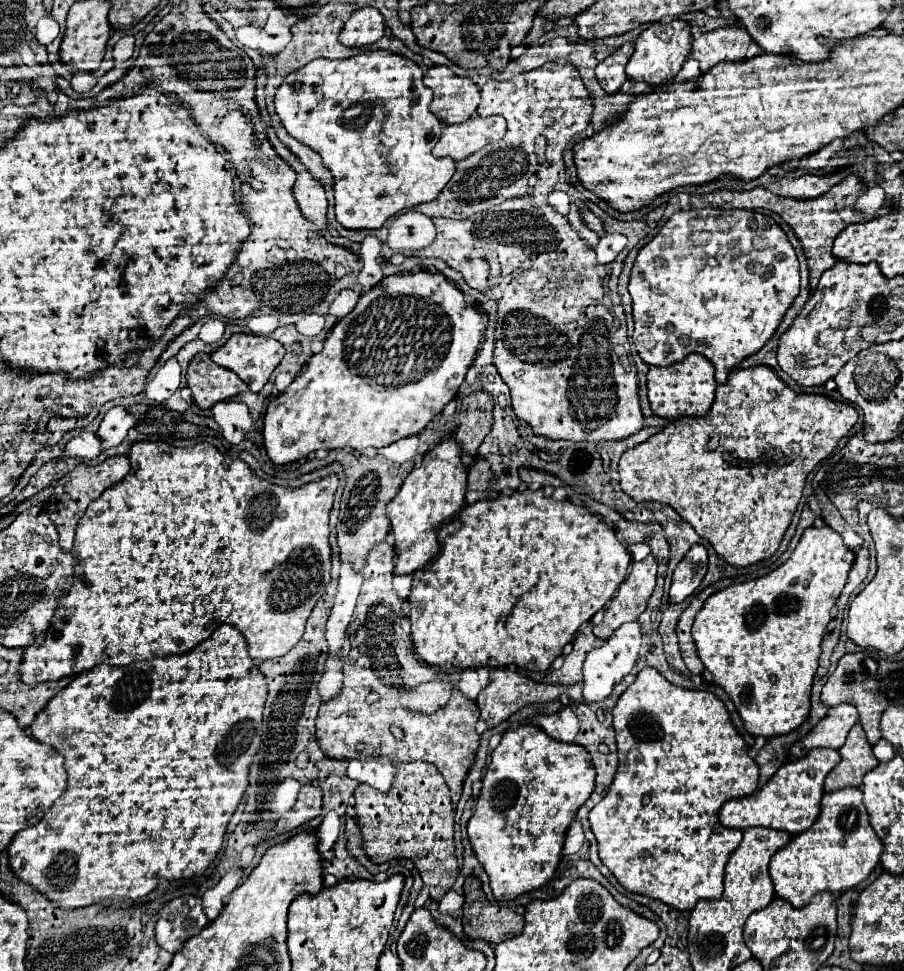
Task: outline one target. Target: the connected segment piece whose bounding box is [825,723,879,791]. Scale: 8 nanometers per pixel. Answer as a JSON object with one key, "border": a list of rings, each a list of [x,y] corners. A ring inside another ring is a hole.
{"border":[[[859,723],[849,731],[845,745],[839,749],[839,755],[841,755],[839,765],[831,769],[831,773],[825,777],[825,791],[859,787],[863,775],[869,773],[879,763]]]}

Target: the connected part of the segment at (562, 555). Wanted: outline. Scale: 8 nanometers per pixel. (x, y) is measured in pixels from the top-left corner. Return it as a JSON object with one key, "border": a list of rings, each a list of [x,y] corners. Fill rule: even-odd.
{"border":[[[525,489],[523,493],[519,493],[519,491],[515,491],[513,495],[499,495],[495,501],[489,501],[489,499],[485,499],[485,501],[477,501],[477,503],[473,503],[473,505],[467,505],[467,507],[463,507],[461,509],[461,513],[451,521],[451,523],[447,523],[441,531],[439,531],[439,553],[437,553],[437,557],[427,565],[427,567],[423,567],[423,569],[417,569],[415,571],[415,579],[413,579],[413,587],[411,587],[411,593],[409,593],[409,597],[407,597],[407,601],[409,601],[409,619],[411,619],[411,639],[413,639],[413,647],[415,647],[415,653],[421,657],[421,661],[425,661],[427,665],[431,665],[431,667],[461,667],[461,669],[479,669],[479,667],[507,667],[507,665],[515,665],[515,667],[521,667],[521,669],[531,669],[531,667],[535,667],[535,671],[547,671],[549,667],[551,667],[551,663],[553,663],[553,659],[555,657],[559,657],[561,653],[563,653],[563,649],[565,649],[565,645],[567,643],[571,643],[573,641],[573,637],[575,637],[575,633],[577,633],[577,629],[581,627],[581,623],[585,623],[585,621],[589,621],[599,609],[603,609],[605,607],[605,603],[613,597],[613,593],[615,593],[615,589],[627,579],[627,571],[629,571],[629,563],[631,563],[631,557],[629,557],[629,553],[627,553],[627,547],[621,543],[621,541],[617,541],[617,537],[615,537],[615,531],[611,529],[611,527],[607,527],[605,523],[601,523],[601,519],[599,517],[595,517],[595,515],[591,515],[585,507],[581,507],[581,505],[573,505],[573,503],[569,503],[569,501],[553,501],[553,499],[549,499],[549,497],[545,497],[543,495],[543,489],[537,489],[537,491],[531,491],[531,489]]]}

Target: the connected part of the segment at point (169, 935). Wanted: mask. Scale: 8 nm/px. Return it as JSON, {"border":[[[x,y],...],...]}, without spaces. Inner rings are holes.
{"border":[[[183,895],[169,901],[161,909],[155,927],[155,941],[161,949],[169,953],[177,953],[181,951],[187,939],[197,935],[207,925],[209,919],[203,913],[201,897]]]}

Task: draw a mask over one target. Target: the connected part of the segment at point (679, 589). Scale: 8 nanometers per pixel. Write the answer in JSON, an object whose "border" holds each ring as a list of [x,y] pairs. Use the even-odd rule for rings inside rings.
{"border":[[[693,545],[673,571],[673,581],[669,589],[671,603],[681,603],[687,597],[691,597],[695,589],[701,585],[705,573],[707,573],[707,549],[703,545]]]}

